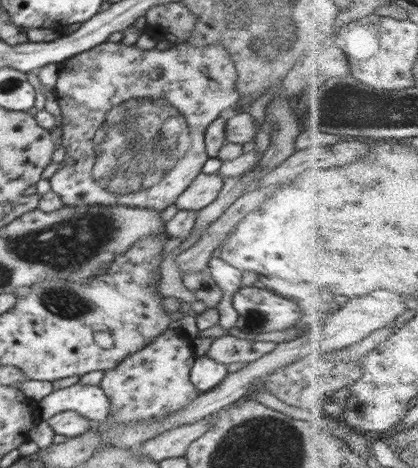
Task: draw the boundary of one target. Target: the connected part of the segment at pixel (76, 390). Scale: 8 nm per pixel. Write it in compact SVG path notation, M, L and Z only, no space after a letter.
M77 382L62 390L53 390L38 402L41 420L82 415L93 422L106 422L110 401L100 386Z

